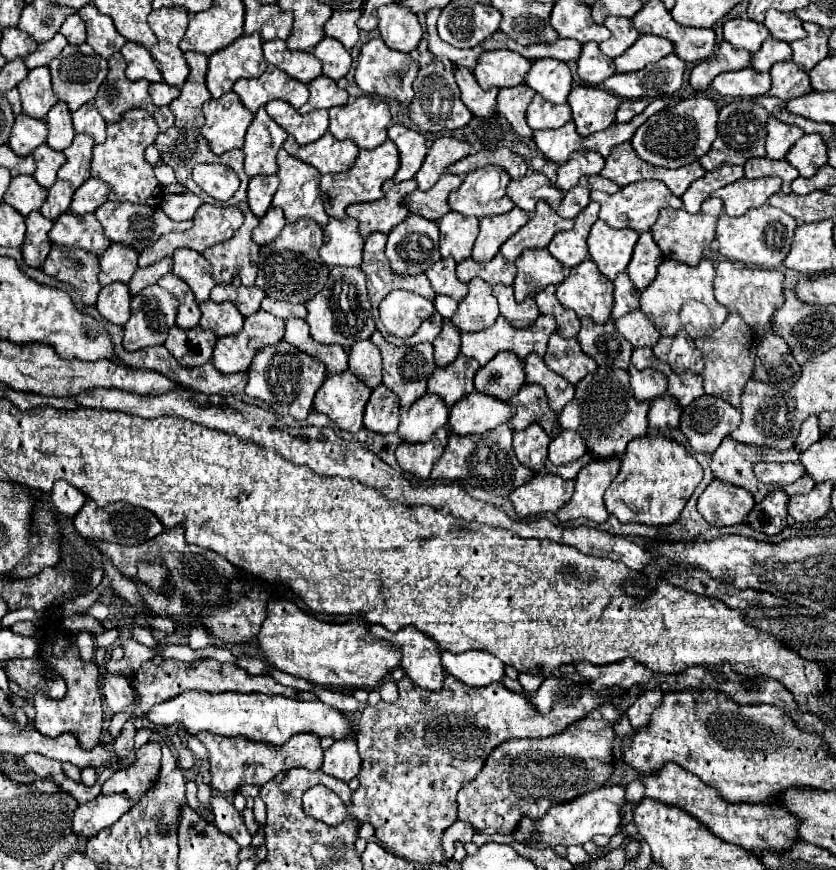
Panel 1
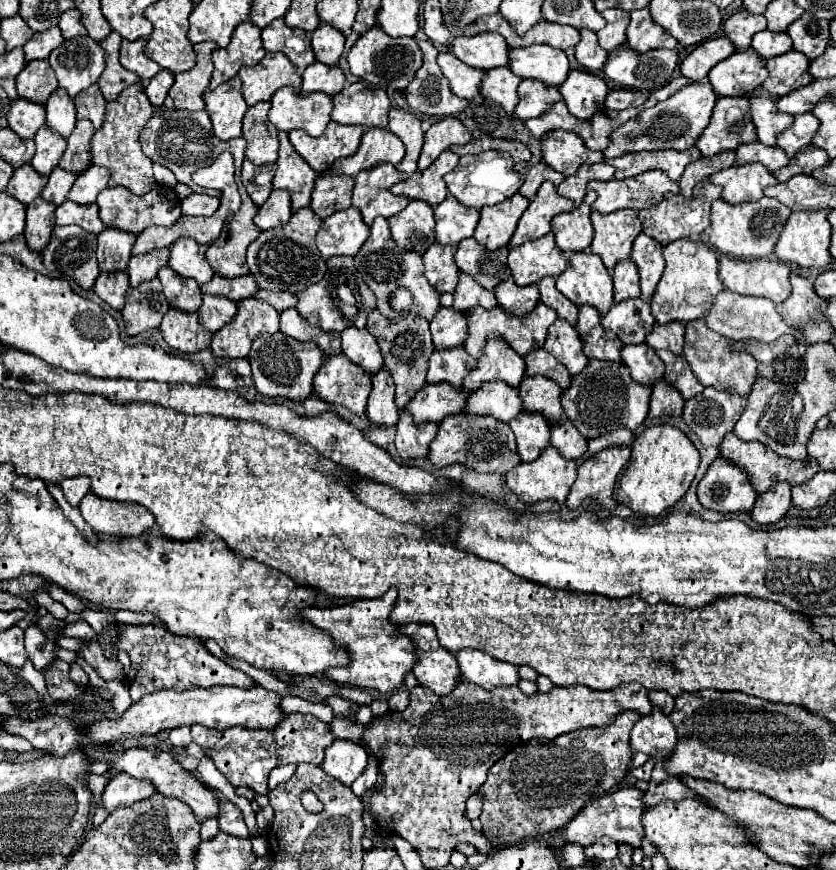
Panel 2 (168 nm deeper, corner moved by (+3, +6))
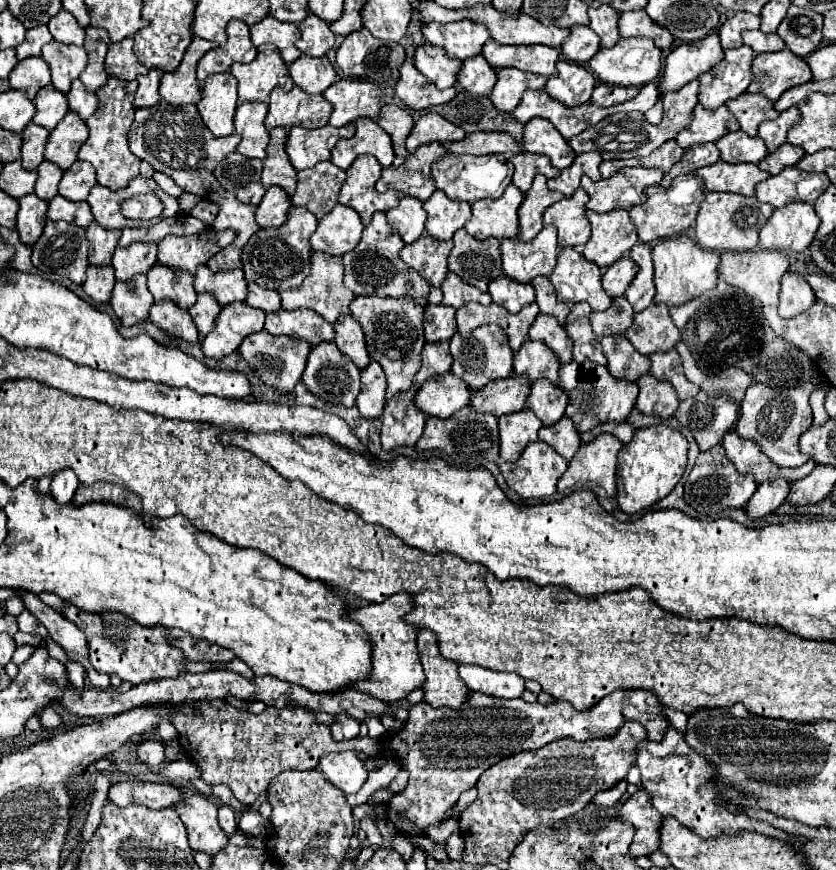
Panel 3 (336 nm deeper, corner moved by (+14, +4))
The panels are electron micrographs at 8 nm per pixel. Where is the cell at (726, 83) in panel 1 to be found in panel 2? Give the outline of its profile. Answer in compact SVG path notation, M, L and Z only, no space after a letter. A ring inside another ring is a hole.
M752 48L734 52L728 60L716 64L708 80L720 96L744 96L768 78L766 62L752 54Z

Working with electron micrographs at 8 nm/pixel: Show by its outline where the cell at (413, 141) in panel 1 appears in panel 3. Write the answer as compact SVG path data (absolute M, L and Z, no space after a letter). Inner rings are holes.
M385 104L381 108L381 114L379 114L379 120L377 124L391 136L393 140L393 148L395 148L395 160L393 160L393 166L401 166L407 158L407 150L405 150L405 138L409 136L411 128L413 128L413 118L411 114L401 108L401 106L395 106L395 104Z

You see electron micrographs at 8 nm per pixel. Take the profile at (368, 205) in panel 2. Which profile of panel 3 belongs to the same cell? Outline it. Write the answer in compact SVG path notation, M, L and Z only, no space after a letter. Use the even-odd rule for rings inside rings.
M357 156L351 168L347 170L347 180L339 192L339 204L351 206L359 212L363 224L367 226L373 212L387 212L389 208L397 206L399 192L387 190L379 194L375 190L375 182L381 176L381 164L375 156Z

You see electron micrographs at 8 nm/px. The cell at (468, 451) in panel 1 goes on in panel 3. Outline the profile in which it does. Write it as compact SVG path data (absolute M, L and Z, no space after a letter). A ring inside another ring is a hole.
M471 406L461 408L459 412L455 412L451 418L441 420L441 418L427 418L423 436L417 440L415 448L419 452L427 450L439 450L443 454L447 454L449 458L453 458L457 464L461 464L461 468L479 468L485 462L497 460L499 458L499 428L497 428L497 418L491 414L481 414L475 412Z

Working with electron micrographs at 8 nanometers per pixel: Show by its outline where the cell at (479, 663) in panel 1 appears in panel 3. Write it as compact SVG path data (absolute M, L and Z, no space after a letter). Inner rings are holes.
M459 664L459 676L471 692L483 692L495 698L519 698L525 692L525 680L511 672L493 672L471 664Z

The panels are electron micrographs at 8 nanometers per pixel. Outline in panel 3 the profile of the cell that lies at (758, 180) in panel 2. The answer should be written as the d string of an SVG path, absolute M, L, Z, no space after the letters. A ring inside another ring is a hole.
M717 160L711 166L699 168L695 172L699 178L703 178L705 188L713 192L735 192L743 196L753 196L755 184L765 180L769 172L763 172L757 164L729 164L723 160Z

